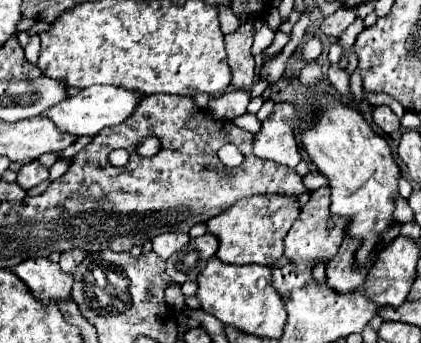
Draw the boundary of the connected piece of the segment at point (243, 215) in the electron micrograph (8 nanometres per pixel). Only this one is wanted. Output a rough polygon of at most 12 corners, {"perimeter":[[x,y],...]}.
{"perimeter":[[250,196],[208,220],[228,264],[284,254],[296,196]]}

